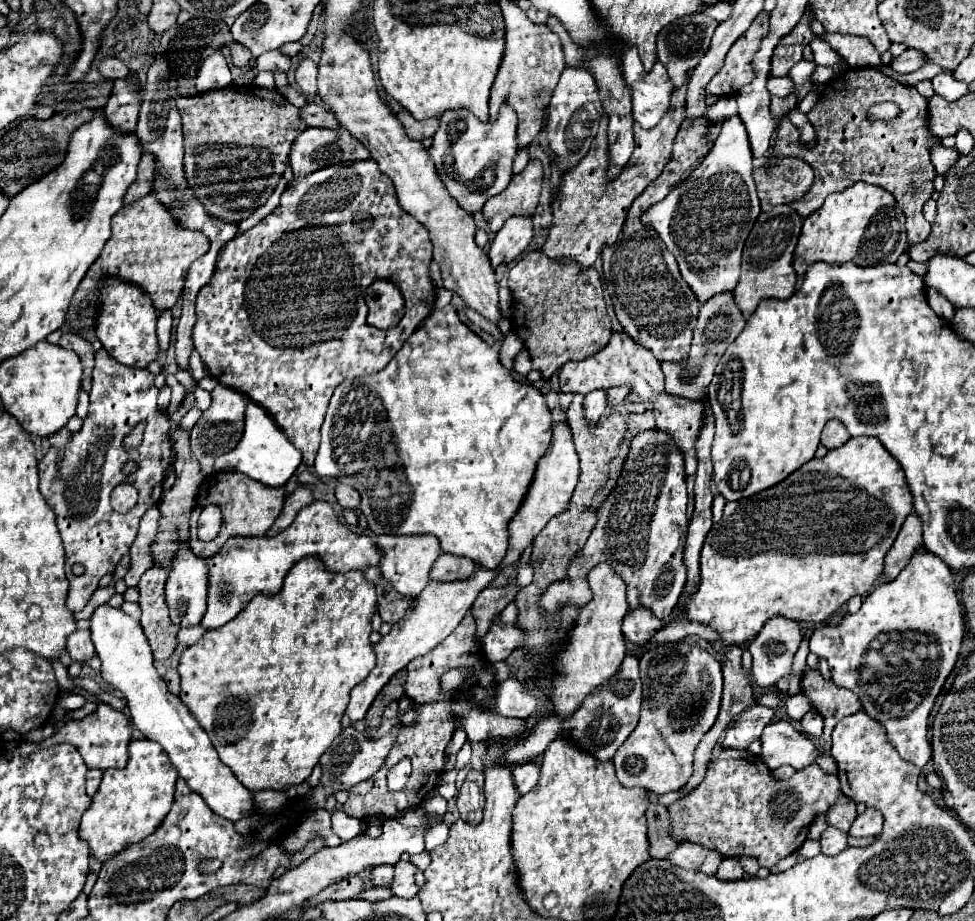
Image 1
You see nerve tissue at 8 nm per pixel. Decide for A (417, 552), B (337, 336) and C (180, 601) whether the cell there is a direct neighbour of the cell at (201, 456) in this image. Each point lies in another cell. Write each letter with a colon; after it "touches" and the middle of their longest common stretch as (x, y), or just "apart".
A: apart
B: touches (243, 393)
C: apart

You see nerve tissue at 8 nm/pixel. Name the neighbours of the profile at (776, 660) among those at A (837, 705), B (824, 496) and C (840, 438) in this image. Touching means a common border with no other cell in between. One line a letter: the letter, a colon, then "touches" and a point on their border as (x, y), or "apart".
A: touches (800, 682)
B: touches (772, 617)
C: apart

